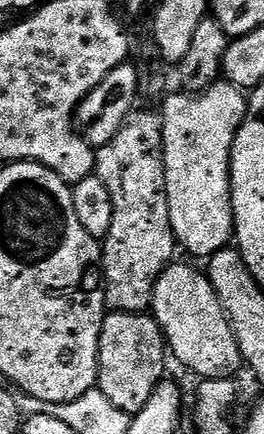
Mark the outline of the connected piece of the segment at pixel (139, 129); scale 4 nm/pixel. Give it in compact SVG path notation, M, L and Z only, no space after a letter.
M133 109L128 121L104 146L96 150L94 171L112 197L114 221L110 232L102 239L102 271L104 279L104 304L112 312L145 313L152 305L154 288L162 272L177 257L178 243L170 224L170 208L166 192L166 168L164 167L164 119L152 110Z

